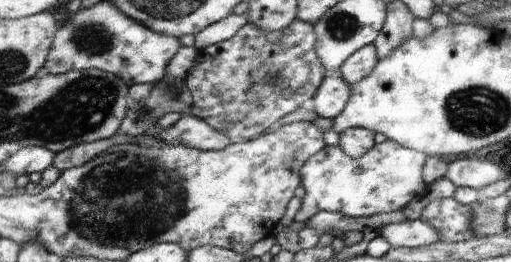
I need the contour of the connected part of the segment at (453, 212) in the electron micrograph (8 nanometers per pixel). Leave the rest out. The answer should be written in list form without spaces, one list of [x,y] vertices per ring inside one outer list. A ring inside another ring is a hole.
[[[453,199],[431,201],[423,213],[421,221],[439,229],[441,243],[463,243],[469,241],[469,207],[455,203]]]

